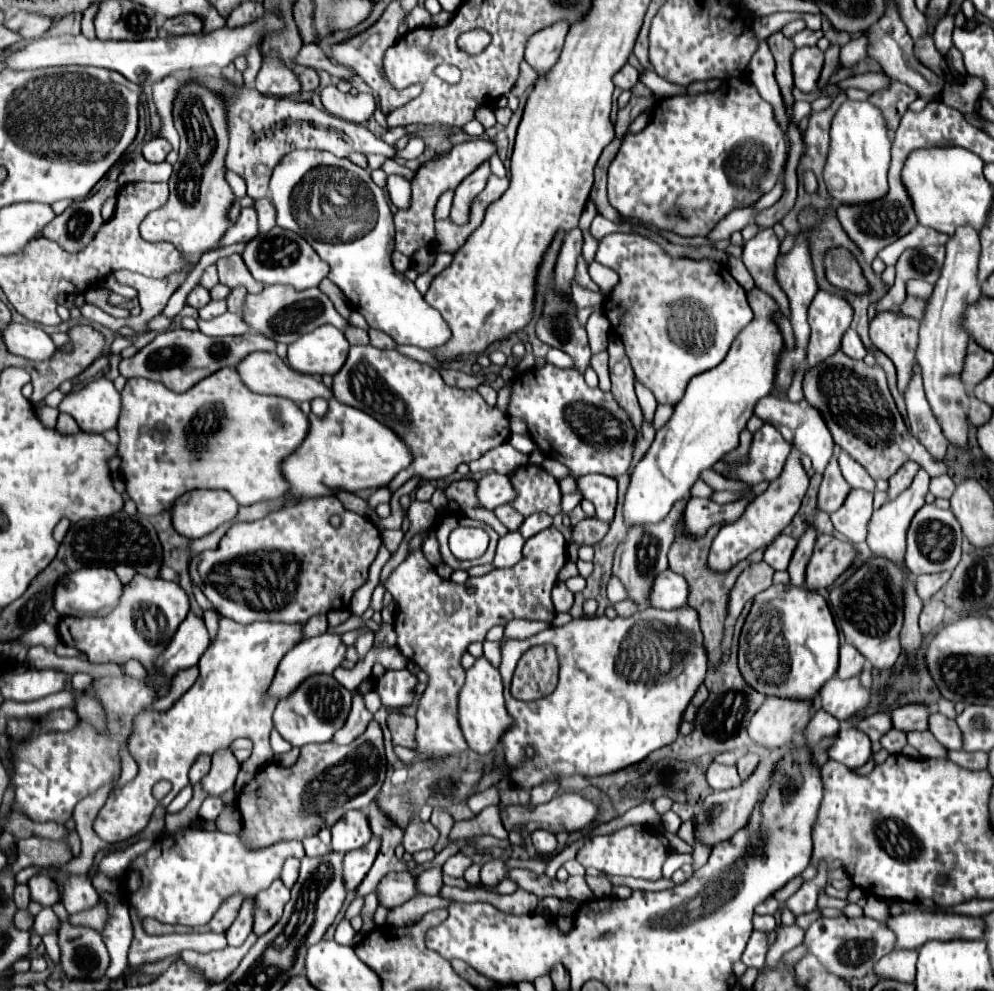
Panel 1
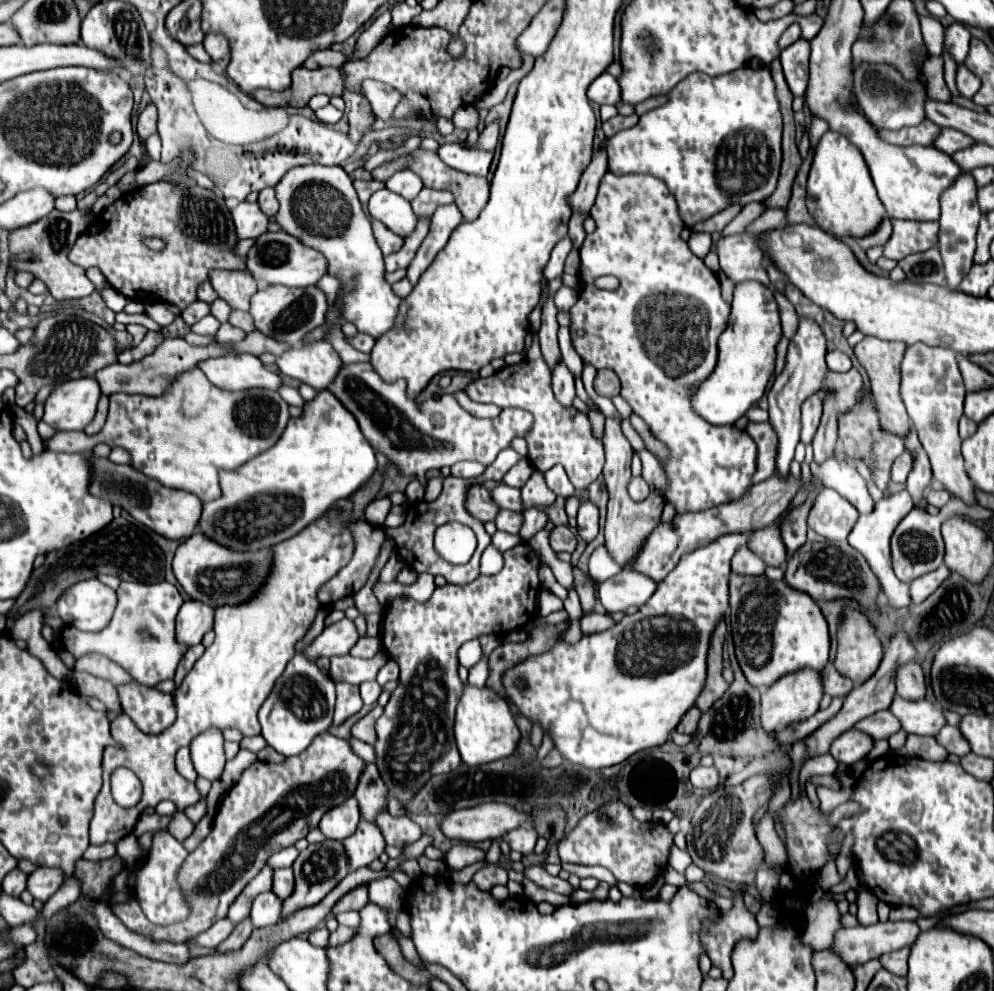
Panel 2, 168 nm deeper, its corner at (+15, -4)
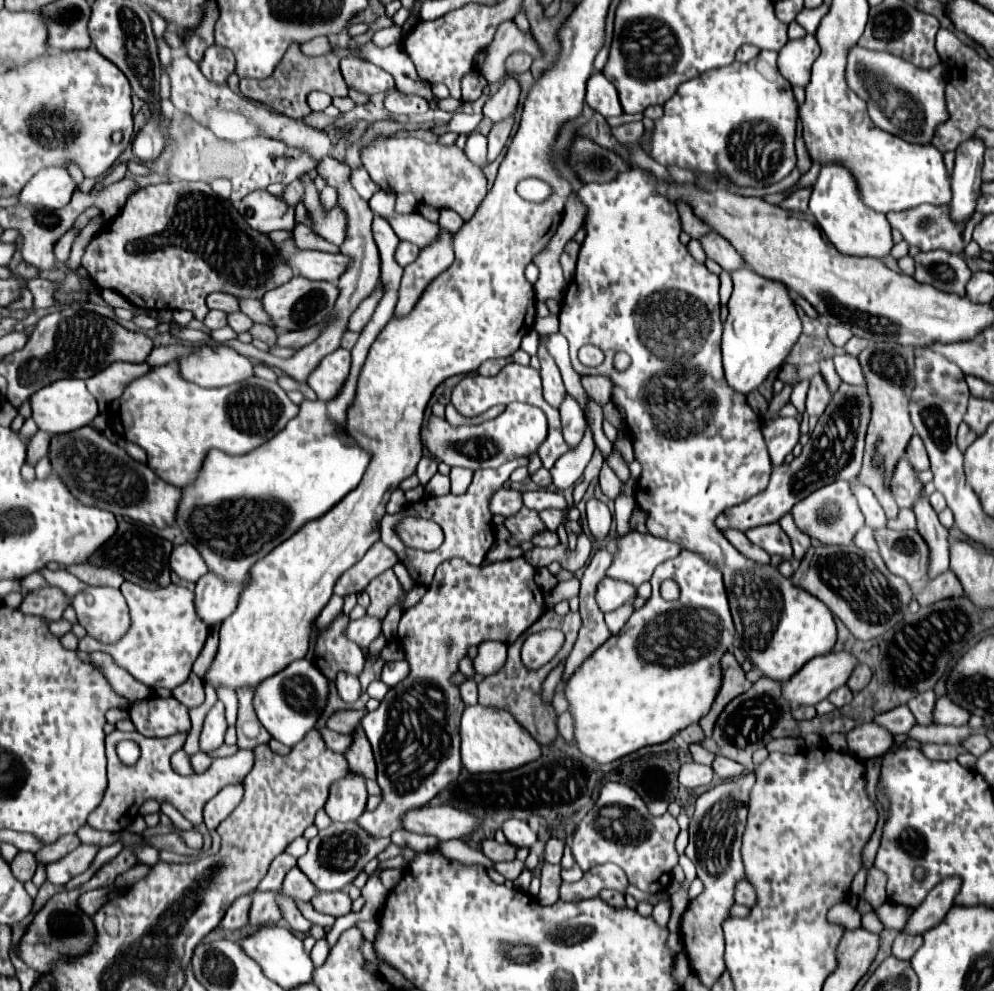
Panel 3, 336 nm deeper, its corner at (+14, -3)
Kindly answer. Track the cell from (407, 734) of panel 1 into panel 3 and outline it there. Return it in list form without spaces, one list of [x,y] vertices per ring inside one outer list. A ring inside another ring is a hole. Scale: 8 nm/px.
[[[343,710],[343,712],[335,712],[329,720],[327,720],[327,728],[337,730],[341,734],[351,734],[355,732],[357,726],[361,726],[361,720],[365,718],[367,710]]]

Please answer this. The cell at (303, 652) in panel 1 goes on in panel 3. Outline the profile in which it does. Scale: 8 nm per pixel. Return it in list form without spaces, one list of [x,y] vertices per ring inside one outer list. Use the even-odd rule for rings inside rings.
[[[363,616],[361,620],[349,620],[345,628],[345,636],[359,644],[361,648],[367,648],[377,636],[381,634],[381,620]]]

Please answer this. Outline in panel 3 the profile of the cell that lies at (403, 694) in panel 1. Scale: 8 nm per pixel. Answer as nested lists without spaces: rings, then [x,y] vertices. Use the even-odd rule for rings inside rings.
[[[405,660],[385,662],[383,672],[381,672],[381,680],[383,680],[387,686],[395,686],[395,684],[399,684],[407,674],[409,674],[409,664],[407,664]]]

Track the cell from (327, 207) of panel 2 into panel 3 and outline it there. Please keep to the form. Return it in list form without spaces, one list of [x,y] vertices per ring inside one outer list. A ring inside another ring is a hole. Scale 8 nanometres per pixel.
[[[307,182],[303,200],[305,200],[307,212],[311,214],[311,230],[317,236],[341,246],[345,242],[345,234],[347,234],[345,212],[339,206],[333,206],[331,210],[323,208],[319,198],[321,198],[321,194],[317,192],[315,182]]]

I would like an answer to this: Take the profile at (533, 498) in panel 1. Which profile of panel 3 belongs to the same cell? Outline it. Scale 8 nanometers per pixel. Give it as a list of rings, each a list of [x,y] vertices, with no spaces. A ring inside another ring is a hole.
[[[539,468],[535,474],[531,474],[531,480],[541,488],[549,488],[551,486],[551,474],[549,474],[547,468]]]

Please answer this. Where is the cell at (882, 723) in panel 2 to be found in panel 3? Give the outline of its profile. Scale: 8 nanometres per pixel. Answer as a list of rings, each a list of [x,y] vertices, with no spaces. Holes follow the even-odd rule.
[[[897,706],[885,714],[877,714],[877,718],[873,718],[873,722],[883,726],[885,730],[889,730],[891,734],[907,734],[917,724],[907,706]]]

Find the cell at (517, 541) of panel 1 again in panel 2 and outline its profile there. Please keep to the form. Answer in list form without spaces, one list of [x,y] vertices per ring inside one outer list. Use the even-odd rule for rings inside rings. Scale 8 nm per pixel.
[[[496,531],[496,533],[492,535],[492,543],[494,543],[500,551],[508,551],[508,549],[520,545],[520,543],[522,543],[522,537],[520,537],[520,535],[512,535],[512,533],[504,533],[504,531]]]

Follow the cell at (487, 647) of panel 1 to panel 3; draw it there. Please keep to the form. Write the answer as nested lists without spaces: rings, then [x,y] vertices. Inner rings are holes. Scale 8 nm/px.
[[[465,680],[461,684],[461,698],[465,704],[477,704],[477,682]]]

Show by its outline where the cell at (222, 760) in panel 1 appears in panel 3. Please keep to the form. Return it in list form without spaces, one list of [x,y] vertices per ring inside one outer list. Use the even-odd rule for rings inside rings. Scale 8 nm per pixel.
[[[217,700],[217,704],[205,716],[205,724],[203,724],[203,730],[199,736],[199,750],[203,754],[211,754],[213,750],[217,750],[223,744],[225,730],[227,730],[227,724],[225,724],[223,702]]]

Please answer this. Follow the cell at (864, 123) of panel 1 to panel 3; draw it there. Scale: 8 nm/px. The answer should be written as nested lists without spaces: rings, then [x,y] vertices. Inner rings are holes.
[[[829,162],[821,168],[817,182],[811,188],[811,200],[809,200],[809,212],[815,216],[817,224],[829,238],[833,246],[837,246],[839,252],[849,256],[871,256],[871,258],[883,258],[893,248],[891,242],[891,226],[885,218],[885,214],[871,210],[863,204],[859,186],[855,182],[853,174],[835,162]]]

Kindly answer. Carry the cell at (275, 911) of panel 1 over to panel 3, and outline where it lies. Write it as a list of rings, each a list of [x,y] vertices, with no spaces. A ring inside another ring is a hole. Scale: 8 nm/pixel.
[[[277,896],[277,906],[281,906],[283,920],[287,920],[287,924],[293,930],[299,930],[299,932],[309,932],[311,930],[311,922],[303,918],[303,914],[299,912],[299,908],[297,908],[297,904],[293,900]]]

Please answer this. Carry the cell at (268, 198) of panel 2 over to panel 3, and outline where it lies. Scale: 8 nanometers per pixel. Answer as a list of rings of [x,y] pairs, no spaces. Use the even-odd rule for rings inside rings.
[[[299,180],[287,184],[287,186],[285,186],[285,192],[281,194],[281,198],[285,198],[285,202],[289,202],[289,206],[297,206],[297,202],[301,200],[301,194],[303,194],[301,188],[303,188],[303,186],[301,186]]]

